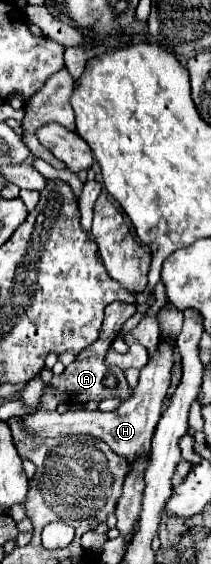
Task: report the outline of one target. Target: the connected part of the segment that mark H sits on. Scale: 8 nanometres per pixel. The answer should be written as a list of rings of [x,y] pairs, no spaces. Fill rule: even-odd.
[[[160,336],[160,346],[158,346],[156,354],[140,370],[140,380],[138,380],[136,390],[114,412],[68,410],[68,412],[60,414],[60,412],[50,412],[50,410],[38,410],[36,414],[24,416],[22,424],[28,432],[32,432],[36,436],[52,436],[54,438],[54,436],[66,436],[66,434],[90,434],[94,438],[104,440],[116,454],[126,458],[128,464],[134,464],[140,458],[144,458],[148,462],[154,426],[158,424],[158,420],[162,416],[162,406],[168,396],[172,366],[174,366],[174,346],[170,344],[170,338]]]

